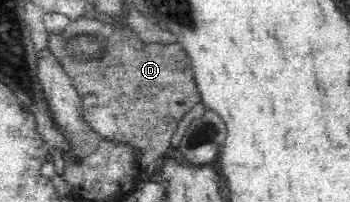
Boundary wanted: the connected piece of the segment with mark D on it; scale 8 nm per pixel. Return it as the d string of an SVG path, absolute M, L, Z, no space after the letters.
M92 16L70 20L64 30L49 34L47 49L58 59L84 101L83 116L91 128L111 143L130 144L142 158L142 168L149 172L166 153L182 117L201 103L198 85L184 48L178 43L153 42L144 45L125 22L115 25L107 18Z

